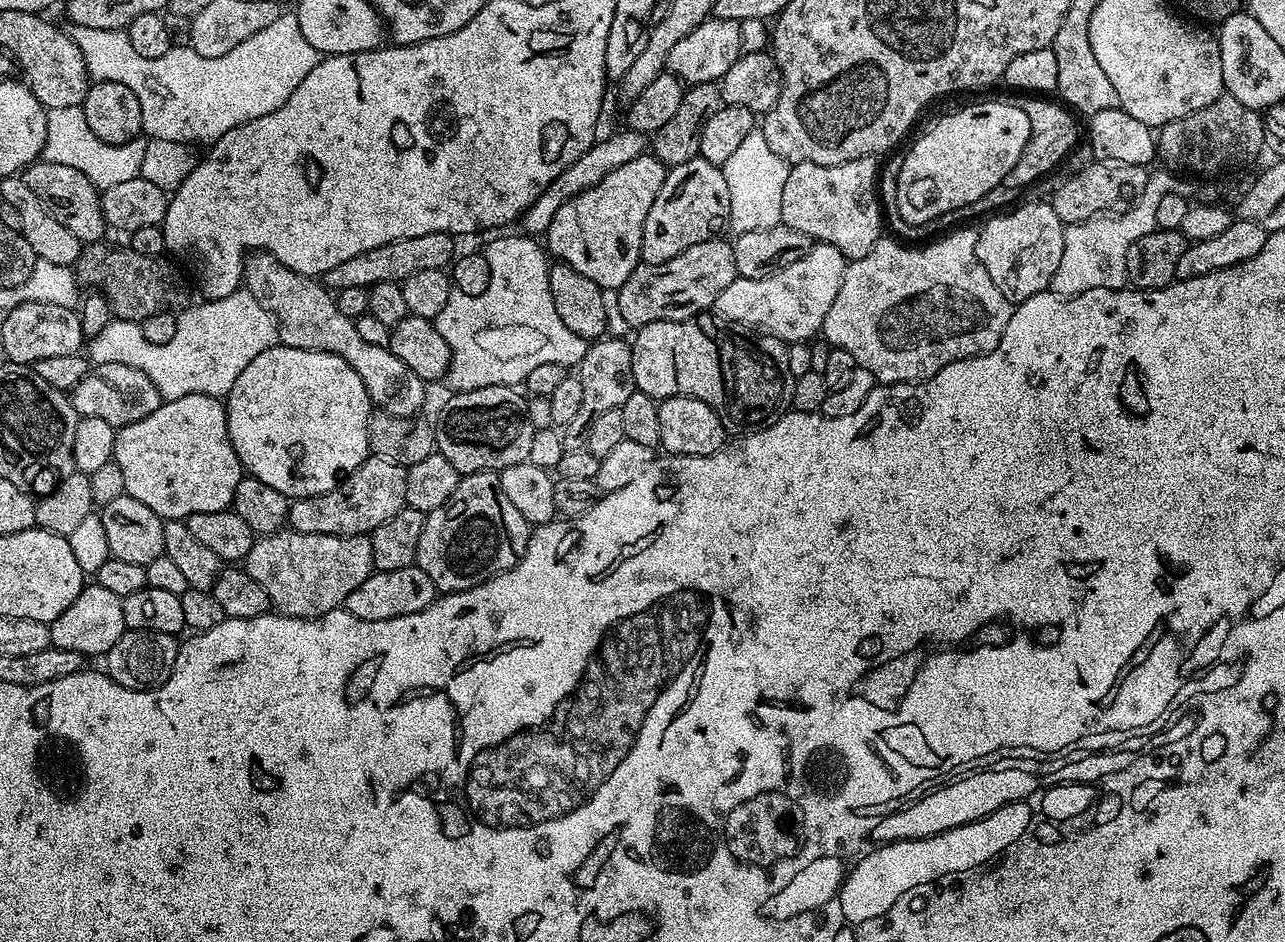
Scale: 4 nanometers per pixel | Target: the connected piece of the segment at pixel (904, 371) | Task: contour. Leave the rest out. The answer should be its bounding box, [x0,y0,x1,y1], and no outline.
[822,228,1013,384]

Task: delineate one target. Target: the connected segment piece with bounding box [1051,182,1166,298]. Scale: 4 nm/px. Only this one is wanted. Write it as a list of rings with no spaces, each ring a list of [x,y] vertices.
[[[1150,182],[1127,210],[1091,216],[1088,220],[1067,225],[1062,242],[1062,262],[1058,262],[1058,270],[1054,270],[1051,291],[1067,298],[1086,290],[1125,287],[1128,284],[1126,254],[1130,254],[1130,246],[1134,246],[1138,238],[1157,231],[1154,210],[1158,210],[1158,202],[1165,191],[1165,185]]]

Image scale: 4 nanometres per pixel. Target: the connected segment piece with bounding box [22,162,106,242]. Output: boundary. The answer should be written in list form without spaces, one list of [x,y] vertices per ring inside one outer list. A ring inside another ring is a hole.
[[[37,162],[28,165],[22,172],[24,181],[38,194],[38,198],[70,230],[81,242],[96,242],[106,229],[104,219],[104,206],[101,193],[97,184],[94,183],[81,170],[76,170],[72,166],[49,166],[44,162]]]

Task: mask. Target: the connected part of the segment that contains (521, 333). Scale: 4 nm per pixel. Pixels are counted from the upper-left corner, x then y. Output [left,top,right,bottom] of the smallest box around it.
[434,234,589,393]

